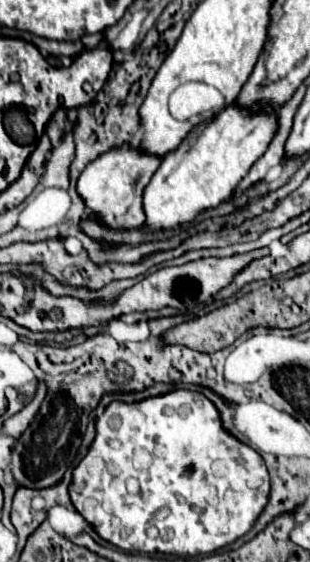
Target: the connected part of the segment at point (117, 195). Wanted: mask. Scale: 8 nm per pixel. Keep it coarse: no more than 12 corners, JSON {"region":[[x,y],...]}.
{"region":[[132,147],[82,171],[76,191],[114,231],[144,223],[142,191],[162,159]]}

